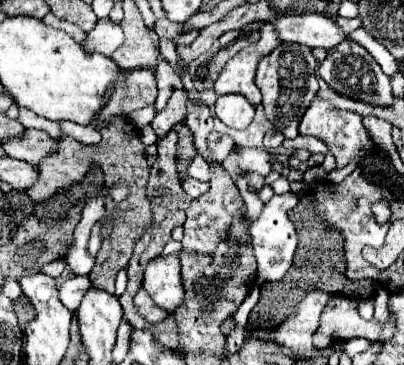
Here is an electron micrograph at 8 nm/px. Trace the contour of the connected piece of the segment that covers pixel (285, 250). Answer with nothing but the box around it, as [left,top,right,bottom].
[249,192,299,284]

